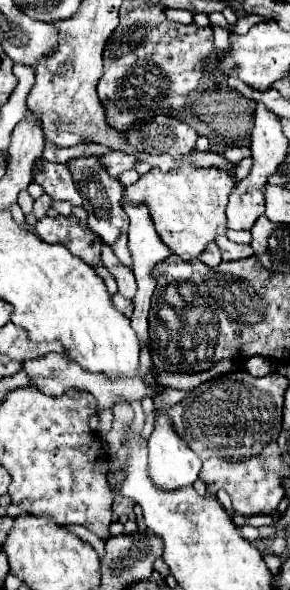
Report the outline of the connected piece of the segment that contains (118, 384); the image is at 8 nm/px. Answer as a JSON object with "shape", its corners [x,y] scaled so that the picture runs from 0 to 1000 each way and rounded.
{"shape":[[[166,598],[124,608],[97,608],[76,615],[76,629],[97,636],[103,649],[124,653],[131,663],[159,669],[207,669],[234,659],[283,659],[331,673],[345,693],[372,693],[372,680],[386,680],[386,666],[414,666],[414,673],[455,673],[455,680],[490,673],[531,673],[545,656],[517,656],[497,649],[490,639],[455,639],[455,646],[359,646],[359,639],[317,639],[317,632],[290,632],[276,619],[221,619],[221,605],[207,598]]]}

